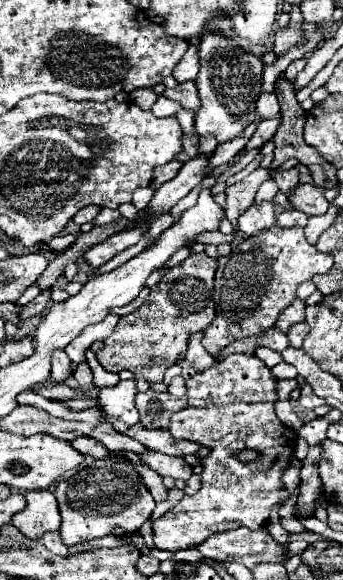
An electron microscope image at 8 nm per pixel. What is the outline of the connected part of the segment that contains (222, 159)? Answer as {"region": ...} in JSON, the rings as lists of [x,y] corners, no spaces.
{"region":[[[263,118],[251,122],[251,126],[247,126],[235,140],[227,140],[227,144],[219,144],[219,146],[217,146],[217,152],[215,152],[213,160],[211,160],[211,164],[213,164],[213,166],[221,166],[221,164],[229,162],[241,148],[245,148],[245,144],[247,144],[249,138],[253,136],[253,132],[257,130],[257,126],[259,126],[261,120],[263,120]]]}

